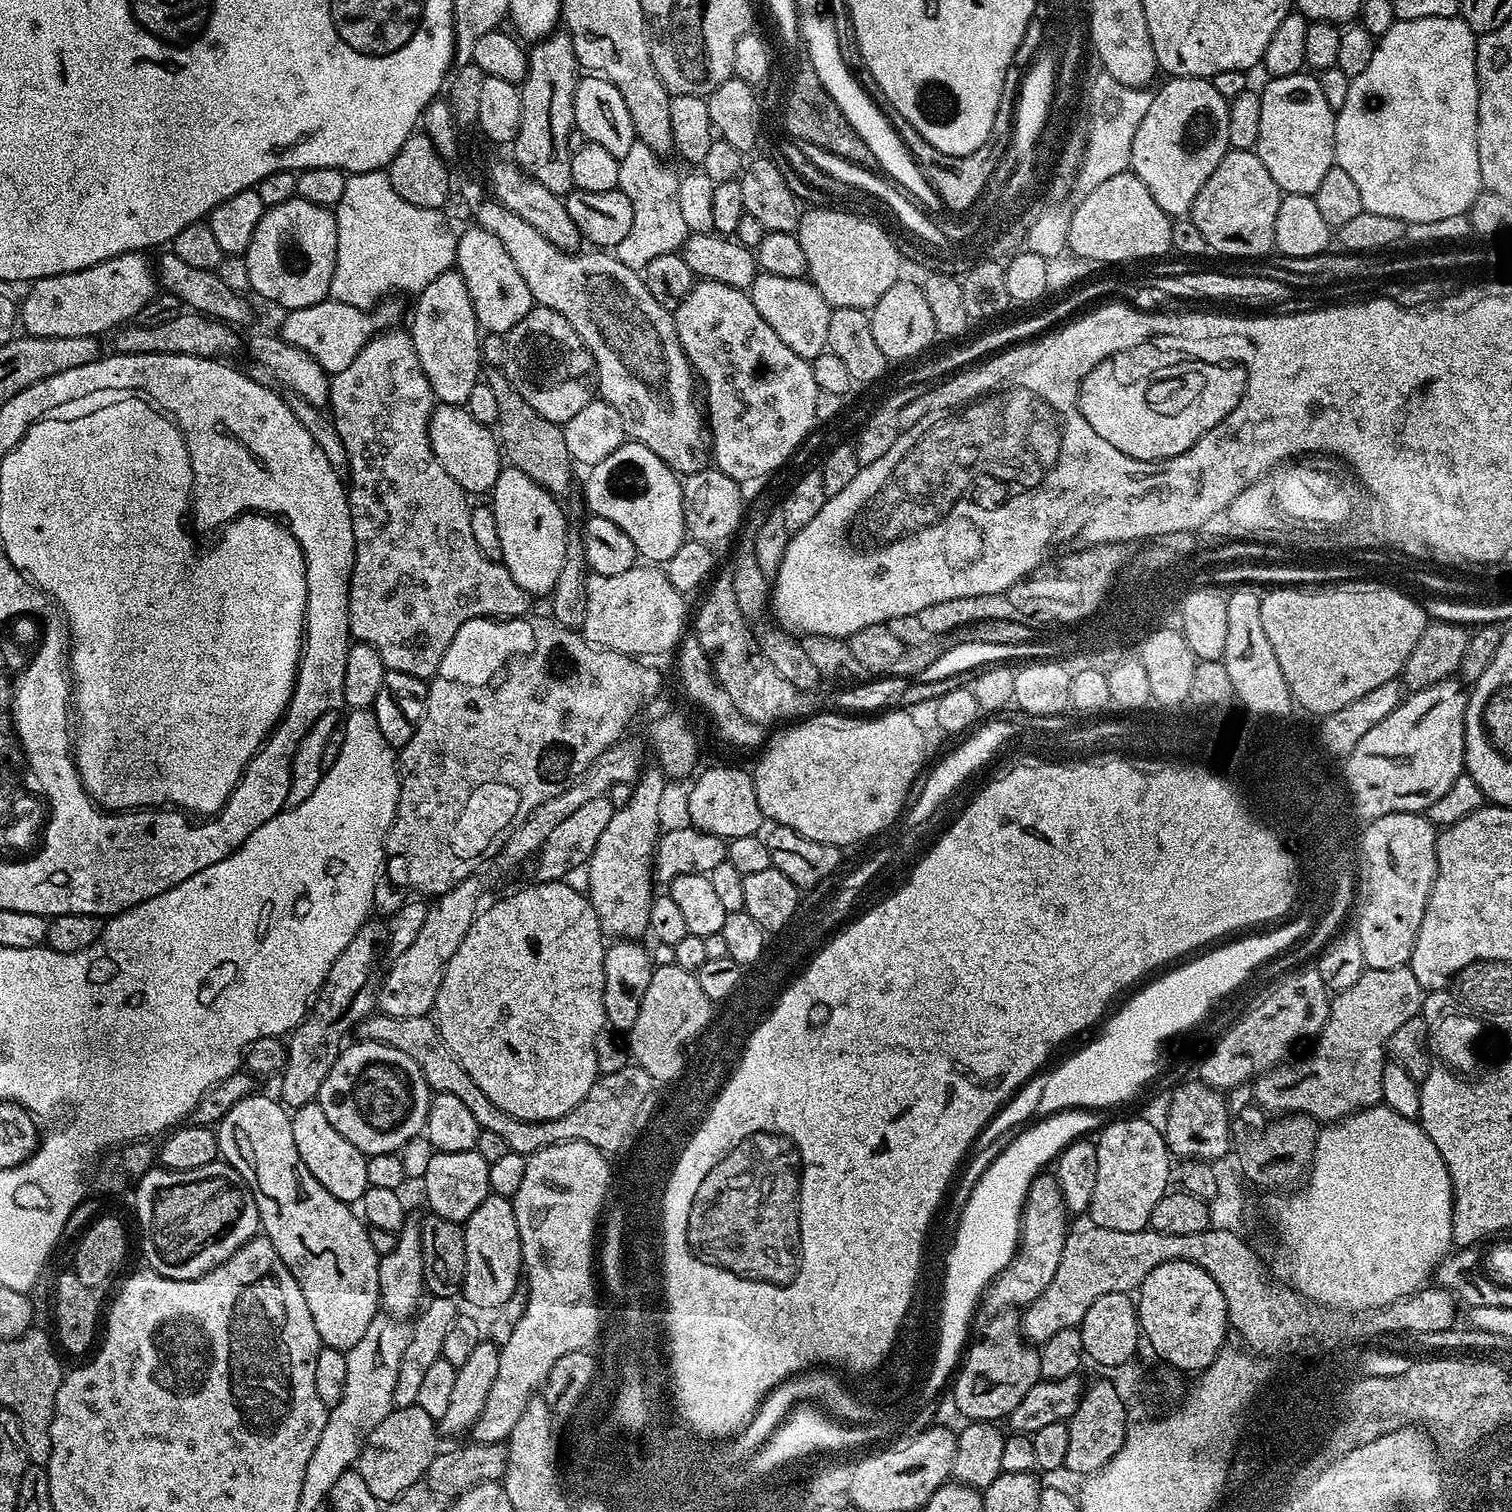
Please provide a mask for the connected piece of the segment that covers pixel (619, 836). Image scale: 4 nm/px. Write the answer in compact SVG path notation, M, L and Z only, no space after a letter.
M645 767L641 771L633 790L633 798L626 806L615 809L607 824L602 838L598 838L598 846L594 854L588 860L586 873L588 872L588 888L586 895L594 906L594 914L598 914L600 929L605 937L619 938L624 942L632 942L640 935L649 931L651 904L654 899L652 884L654 885L654 857L656 845L662 835L660 828L660 799L664 796L664 783L666 777L659 767Z

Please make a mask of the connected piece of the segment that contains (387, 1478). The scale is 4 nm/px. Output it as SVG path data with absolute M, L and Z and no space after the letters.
M416 1404L405 1408L393 1407L391 1414L378 1422L360 1452L358 1470L366 1481L370 1494L374 1494L374 1498L381 1502L387 1502L396 1500L407 1488L414 1486L414 1482L426 1474L426 1466L430 1466L436 1457L436 1436L438 1437L437 1421L432 1420L426 1410Z

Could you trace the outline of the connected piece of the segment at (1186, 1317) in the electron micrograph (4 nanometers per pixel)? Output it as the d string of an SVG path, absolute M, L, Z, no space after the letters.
M1174 1260L1162 1262L1162 1266L1154 1266L1150 1274L1140 1283L1136 1314L1140 1317L1140 1330L1143 1339L1153 1347L1155 1355L1164 1359L1169 1369L1175 1369L1181 1374L1199 1374L1209 1368L1214 1358L1225 1347L1224 1335L1229 1335L1228 1307L1222 1290L1218 1290L1218 1282L1202 1270L1194 1262Z

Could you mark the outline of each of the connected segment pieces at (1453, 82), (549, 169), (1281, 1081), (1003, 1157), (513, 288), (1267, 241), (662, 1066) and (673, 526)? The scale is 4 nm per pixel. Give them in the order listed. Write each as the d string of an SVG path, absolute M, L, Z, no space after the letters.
M1460 14L1446 18L1414 18L1413 20L1396 20L1386 34L1376 42L1376 49L1366 70L1351 77L1350 90L1346 102L1336 112L1336 158L1335 167L1346 170L1350 179L1358 185L1358 194L1362 198L1364 210L1372 214L1384 214L1398 218L1409 224L1438 222L1442 218L1463 216L1482 191L1480 171L1478 170L1478 74L1476 73L1476 42L1478 36Z
M564 30L535 41L527 55L528 75L519 85L522 118L514 141L514 160L526 175L564 198L573 191L570 174L573 149L568 148L568 139L574 136L574 94L582 69L576 61L572 40Z
M1405 966L1403 968L1391 968L1390 970L1367 969L1362 974L1362 978L1358 978L1358 982L1354 982L1354 986L1350 986L1350 990L1342 990L1331 997L1328 1005L1328 1017L1322 1026L1320 1035L1315 1037L1313 1044L1316 1045L1313 1046L1312 1053L1309 1056L1304 1056L1301 1060L1293 1059L1291 1062L1280 1064L1278 1067L1270 1069L1269 1072L1264 1072L1261 1076L1257 1076L1255 1080L1251 1081L1253 1101L1269 1114L1303 1114L1311 1116L1317 1122L1342 1120L1346 1116L1351 1116L1353 1112L1360 1112L1364 1108L1372 1108L1375 1104L1381 1103L1382 1070L1386 1063L1386 1049L1390 1034L1394 1034L1394 1030L1398 1030L1398 1026L1403 1026L1406 1022L1410 1022L1410 1018L1421 1015L1422 1009L1420 1007L1424 1004L1424 996L1426 997L1426 990L1418 982L1418 978L1414 978L1411 967Z
M1067 1108L1021 1127L978 1178L969 1200L959 1209L960 1221L956 1224L956 1237L952 1240L952 1249L944 1264L942 1279L942 1285L947 1289L944 1344L940 1344L940 1360L936 1360L936 1372L932 1372L932 1384L928 1384L928 1392L935 1398L941 1395L944 1383L946 1388L961 1363L962 1353L970 1340L968 1323L972 1315L978 1312L978 1305L988 1285L1016 1252L1020 1239L1020 1217L1024 1215L1024 1195L1030 1190L1030 1182L1041 1175L1047 1169L1044 1167L1047 1164L1049 1167L1066 1146L1095 1133L1102 1124L1100 1116L1101 1113L1096 1110Z
M471 227L464 233L459 233L455 271L462 274L466 290L470 290L476 322L481 329L488 334L507 334L534 307L530 286L526 286L526 278L518 274L518 266L514 266L510 254L506 254L506 246L502 246L502 242L498 242L498 238L490 234L490 230Z
M1230 150L1214 166L1214 174L1206 178L1202 190L1198 190L1198 198L1194 198L1190 218L1194 226L1206 238L1209 249L1213 253L1221 252L1224 256L1244 256L1240 258L1252 258L1248 256L1264 256L1273 251L1276 239L1274 238L1274 218L1278 218L1278 206L1282 199L1282 193L1274 178L1270 178L1270 170L1262 166L1262 162L1252 150Z
M677 964L662 966L661 968L653 967L650 986L642 989L638 999L640 1001L638 1019L636 1019L634 1026L626 1034L626 1047L631 1059L642 1070L646 1070L646 1074L650 1074L652 1078L674 1081L682 1070L681 1049L685 1046L684 1041L689 1040L689 1036L693 1036L693 1032L699 1032L702 1024L710 1023L714 1020L714 1015L712 1015L714 1001L706 998L706 993L702 991L702 986L698 986L696 974L682 970L682 966Z
M626 442L610 454L610 458L602 458L602 462L591 465L588 485L584 488L584 496L588 499L588 512L593 516L610 518L614 526L618 526L634 542L637 553L648 562L667 562L674 558L678 546L686 539L684 531L684 485L681 477L673 472L671 466L662 462L654 450L635 442Z

